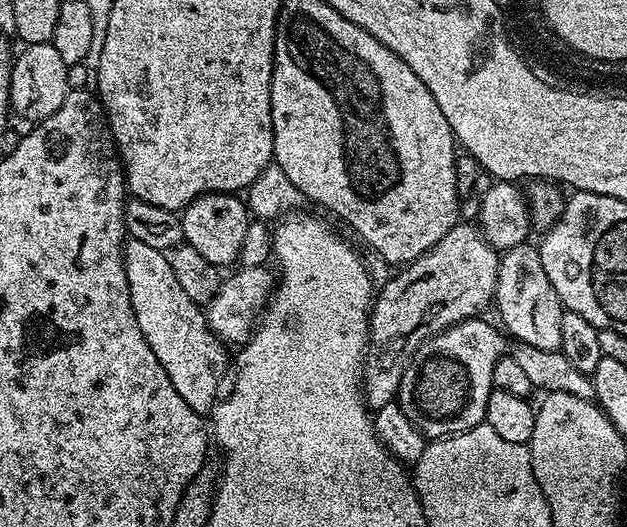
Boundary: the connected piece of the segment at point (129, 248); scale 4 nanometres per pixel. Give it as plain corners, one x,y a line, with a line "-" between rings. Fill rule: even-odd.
129,239
122,246
122,258
128,275
132,311
148,347
152,347
152,355
160,359
160,367
164,367
180,399
184,399
192,411
209,414
219,400
218,388
225,377
227,380
232,365
231,354
230,357
226,354
227,346
210,330
205,312
188,299
180,283
176,283
172,263
163,250
148,247
148,243
140,243
140,239

